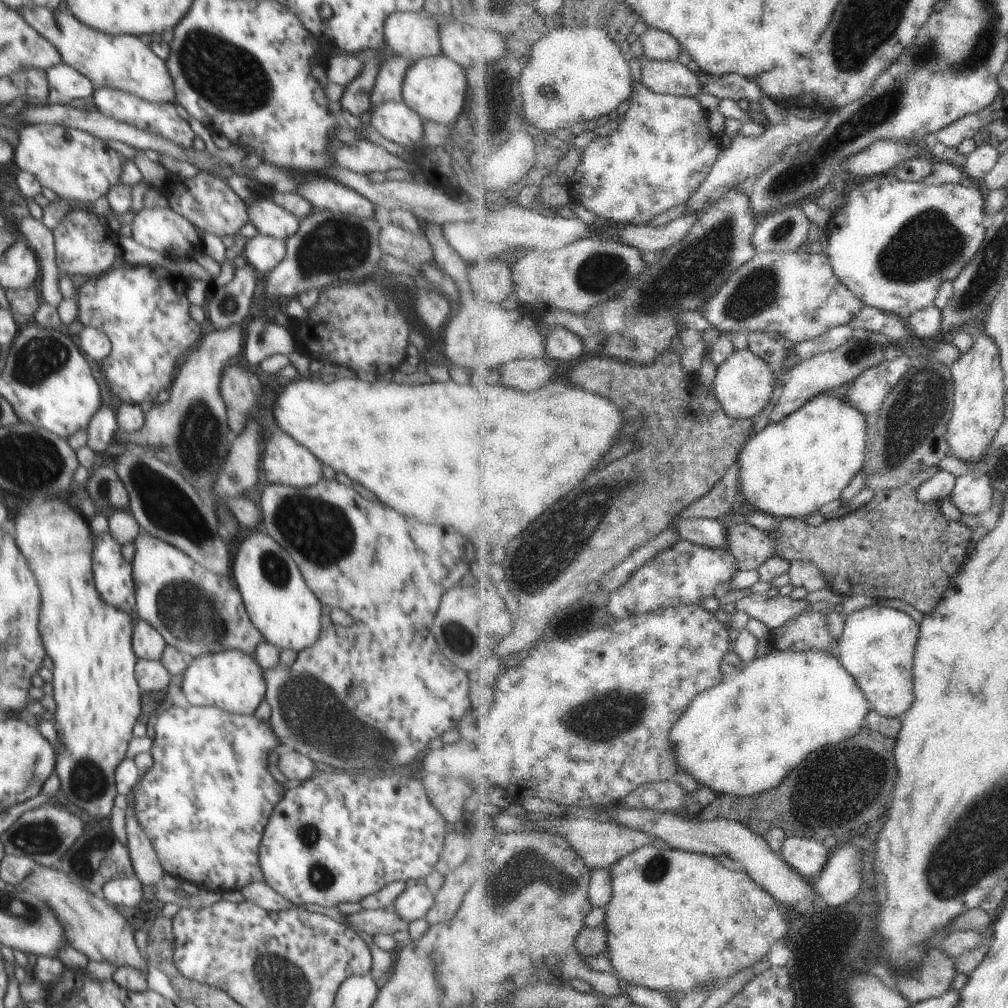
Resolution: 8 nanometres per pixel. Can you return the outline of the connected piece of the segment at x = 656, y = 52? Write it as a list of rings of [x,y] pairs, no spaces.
[[[649,27],[641,40],[649,61],[678,61],[684,49],[678,37],[655,27]]]

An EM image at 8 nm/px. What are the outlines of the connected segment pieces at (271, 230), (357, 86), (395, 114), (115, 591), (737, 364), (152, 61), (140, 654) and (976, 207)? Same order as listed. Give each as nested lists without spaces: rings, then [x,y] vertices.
[[[260,200],[252,206],[247,206],[249,222],[254,224],[262,235],[269,235],[286,242],[299,229],[301,220],[293,216],[286,208],[282,209],[273,200]]]
[[[365,49],[361,57],[364,59],[364,66],[360,75],[345,88],[341,99],[342,108],[358,118],[370,108],[371,93],[382,64],[378,49]]]
[[[391,101],[371,112],[371,126],[386,140],[415,148],[424,139],[424,120],[402,101]]]
[[[109,530],[93,540],[92,574],[96,590],[106,604],[135,616],[133,564],[124,558],[122,546]]]
[[[752,350],[737,351],[722,367],[719,368],[715,381],[715,396],[722,402],[726,413],[737,420],[753,419],[764,412],[764,408],[772,402],[778,378],[766,360],[762,360]]]
[[[25,5],[16,10],[22,19],[43,38],[50,39],[62,62],[86,76],[94,88],[109,87],[138,95],[152,103],[174,103],[173,81],[165,61],[160,59],[139,37],[108,35],[92,29],[75,18],[70,10],[50,10]]]
[[[135,618],[131,638],[133,652],[138,659],[161,661],[167,644],[148,622]]]
[[[884,175],[866,180],[856,181],[852,190],[849,192],[848,205],[832,216],[827,229],[829,234],[829,245],[826,250],[827,254],[831,257],[832,265],[835,266],[835,272],[839,278],[854,292],[859,298],[864,300],[866,305],[870,307],[877,307],[888,313],[895,313],[900,318],[912,319],[918,312],[923,309],[932,307],[934,305],[934,298],[940,292],[940,286],[946,280],[956,281],[964,268],[975,258],[976,254],[982,248],[984,238],[988,228],[990,218],[985,212],[985,202],[980,194],[978,188],[970,186],[960,186],[960,184],[945,183],[940,185],[924,185],[922,182],[907,182],[901,180],[896,175]]]

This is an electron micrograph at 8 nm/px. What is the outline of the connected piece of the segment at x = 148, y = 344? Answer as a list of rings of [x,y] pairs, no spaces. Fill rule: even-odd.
[[[126,264],[108,270],[104,275],[92,276],[83,286],[78,286],[77,306],[79,319],[77,324],[82,327],[96,328],[102,332],[111,343],[108,359],[102,363],[104,376],[110,384],[110,390],[123,403],[142,402],[157,403],[158,393],[169,390],[177,376],[178,366],[184,356],[194,348],[196,340],[200,338],[200,324],[190,316],[190,302],[187,298],[188,281],[172,277],[160,266],[129,267]]]

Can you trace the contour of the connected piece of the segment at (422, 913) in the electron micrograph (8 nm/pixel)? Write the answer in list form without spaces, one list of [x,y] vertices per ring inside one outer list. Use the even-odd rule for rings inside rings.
[[[420,881],[414,886],[408,886],[394,900],[391,909],[402,921],[409,924],[417,919],[425,918],[434,900],[434,893],[431,893],[424,881]]]

